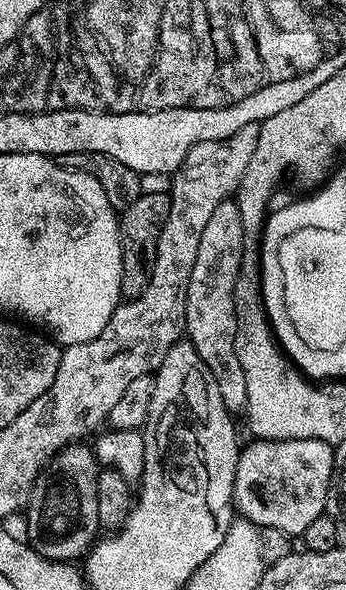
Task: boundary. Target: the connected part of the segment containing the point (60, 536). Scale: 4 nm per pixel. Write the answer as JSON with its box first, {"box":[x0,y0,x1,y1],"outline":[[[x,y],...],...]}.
{"box":[25,443,101,563],"outline":[[[76,443],[67,445],[56,453],[39,472],[25,506],[25,537],[45,559],[75,563],[86,558],[87,550],[95,544],[101,529],[97,515],[97,475],[100,468],[99,462],[95,459],[94,448],[87,443]]]}

